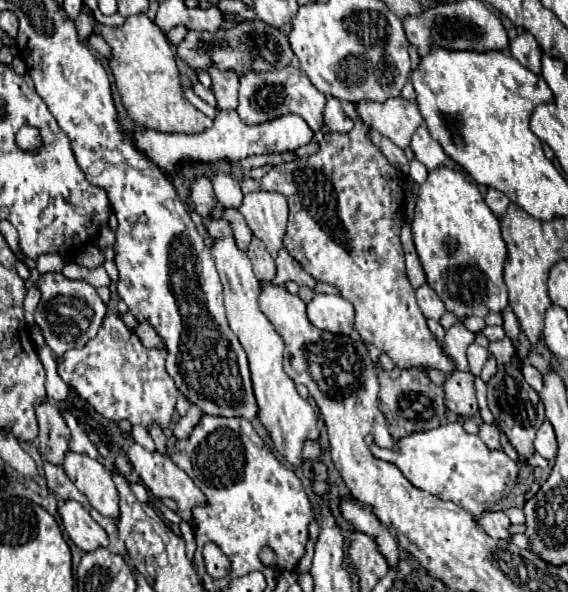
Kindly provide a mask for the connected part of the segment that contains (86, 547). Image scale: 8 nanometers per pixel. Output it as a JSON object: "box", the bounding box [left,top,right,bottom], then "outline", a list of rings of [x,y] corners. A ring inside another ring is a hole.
{"box":[58,500,110,552],"outline":[[[66,500],[58,508],[58,512],[62,516],[62,524],[70,540],[84,552],[92,552],[100,546],[110,546],[106,530],[90,516],[90,512],[80,502]]]}

